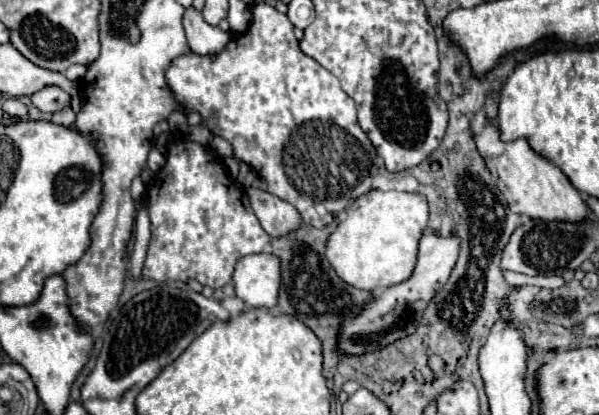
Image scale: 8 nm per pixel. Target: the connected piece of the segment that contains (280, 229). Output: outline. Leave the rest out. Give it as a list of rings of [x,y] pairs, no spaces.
[[[249,189],[247,191],[249,201],[253,205],[253,211],[261,223],[261,227],[273,237],[285,237],[285,233],[293,233],[293,229],[299,229],[303,225],[301,215],[293,205],[287,201],[261,191],[261,189]]]

